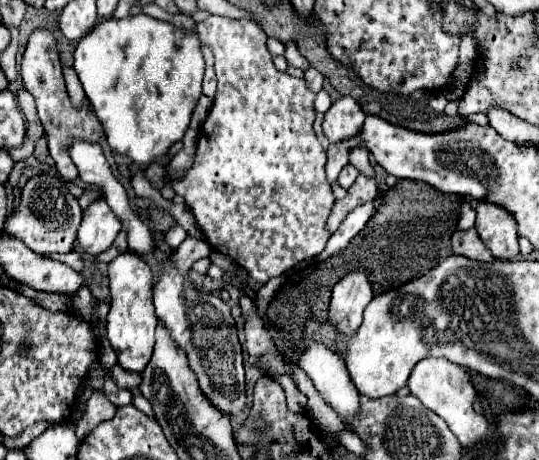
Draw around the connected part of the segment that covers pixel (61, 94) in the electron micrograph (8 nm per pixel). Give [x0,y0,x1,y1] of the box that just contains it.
[20,30,102,180]

